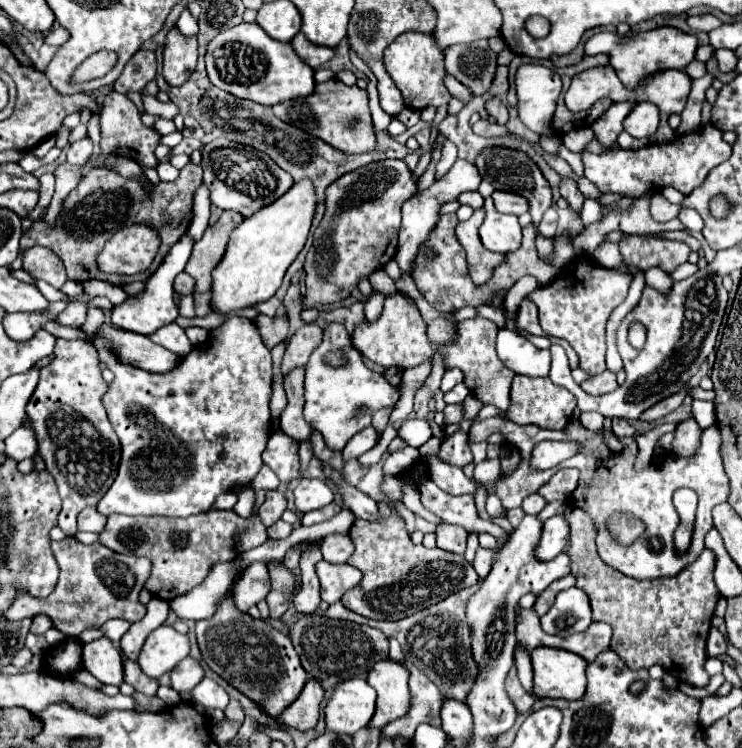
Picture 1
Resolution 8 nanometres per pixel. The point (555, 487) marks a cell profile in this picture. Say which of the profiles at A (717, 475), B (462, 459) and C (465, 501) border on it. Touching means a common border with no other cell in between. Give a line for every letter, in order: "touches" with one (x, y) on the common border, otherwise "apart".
A: touches (558, 471)
B: apart
C: apart

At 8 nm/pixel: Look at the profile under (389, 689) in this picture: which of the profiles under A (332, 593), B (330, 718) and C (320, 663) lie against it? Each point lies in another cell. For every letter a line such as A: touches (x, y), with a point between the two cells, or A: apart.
A: apart
B: touches (375, 700)
C: touches (373, 665)

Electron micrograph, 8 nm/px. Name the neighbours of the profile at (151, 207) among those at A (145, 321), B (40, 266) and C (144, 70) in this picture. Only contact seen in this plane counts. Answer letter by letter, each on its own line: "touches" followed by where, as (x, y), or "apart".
A: touches (176, 241)
B: touches (53, 253)
C: apart

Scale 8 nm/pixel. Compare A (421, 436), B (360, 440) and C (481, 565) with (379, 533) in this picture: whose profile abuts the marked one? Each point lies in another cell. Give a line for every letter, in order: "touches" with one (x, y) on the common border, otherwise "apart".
A: apart
B: apart
C: touches (475, 571)

